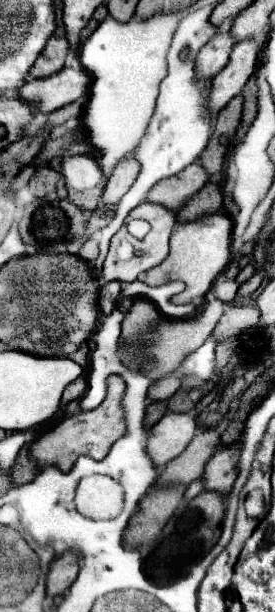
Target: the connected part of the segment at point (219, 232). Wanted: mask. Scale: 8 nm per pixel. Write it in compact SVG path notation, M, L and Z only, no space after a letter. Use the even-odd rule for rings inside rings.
M207 214L193 222L177 224L171 234L171 252L165 266L177 270L177 280L187 284L187 302L201 306L213 280L231 260L231 228L233 222L225 214Z

